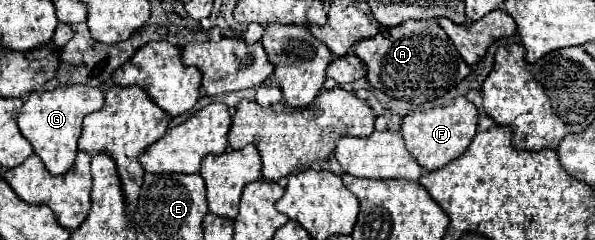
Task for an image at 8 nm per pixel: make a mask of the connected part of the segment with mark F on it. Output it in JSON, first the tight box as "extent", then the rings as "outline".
{"extent":[400,97,478,171],"outline":[[[466,97],[454,99],[448,107],[434,107],[428,111],[412,111],[402,119],[400,135],[412,157],[426,169],[436,171],[456,157],[460,157],[472,143],[478,131],[478,109]]]}

